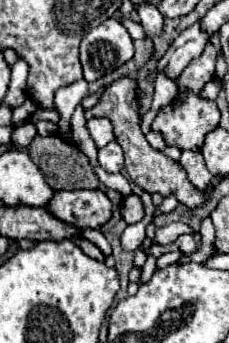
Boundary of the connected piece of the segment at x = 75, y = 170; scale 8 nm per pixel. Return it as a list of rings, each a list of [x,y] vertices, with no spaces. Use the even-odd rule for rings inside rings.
[[[37,135],[37,137],[33,139],[33,143],[31,143],[29,147],[25,147],[23,151],[25,151],[25,153],[31,157],[31,161],[41,169],[41,173],[45,175],[45,181],[49,183],[49,187],[53,187],[54,191],[101,189],[101,191],[111,199],[111,203],[113,203],[113,207],[115,207],[115,223],[121,219],[121,203],[123,203],[121,193],[117,193],[117,191],[113,191],[113,189],[107,189],[107,187],[97,179],[97,175],[95,175],[95,171],[93,171],[93,167],[91,167],[91,163],[89,163],[89,159],[87,159],[87,155],[83,155],[75,145],[63,141],[59,135],[51,135],[51,137],[41,137],[41,135]]]

